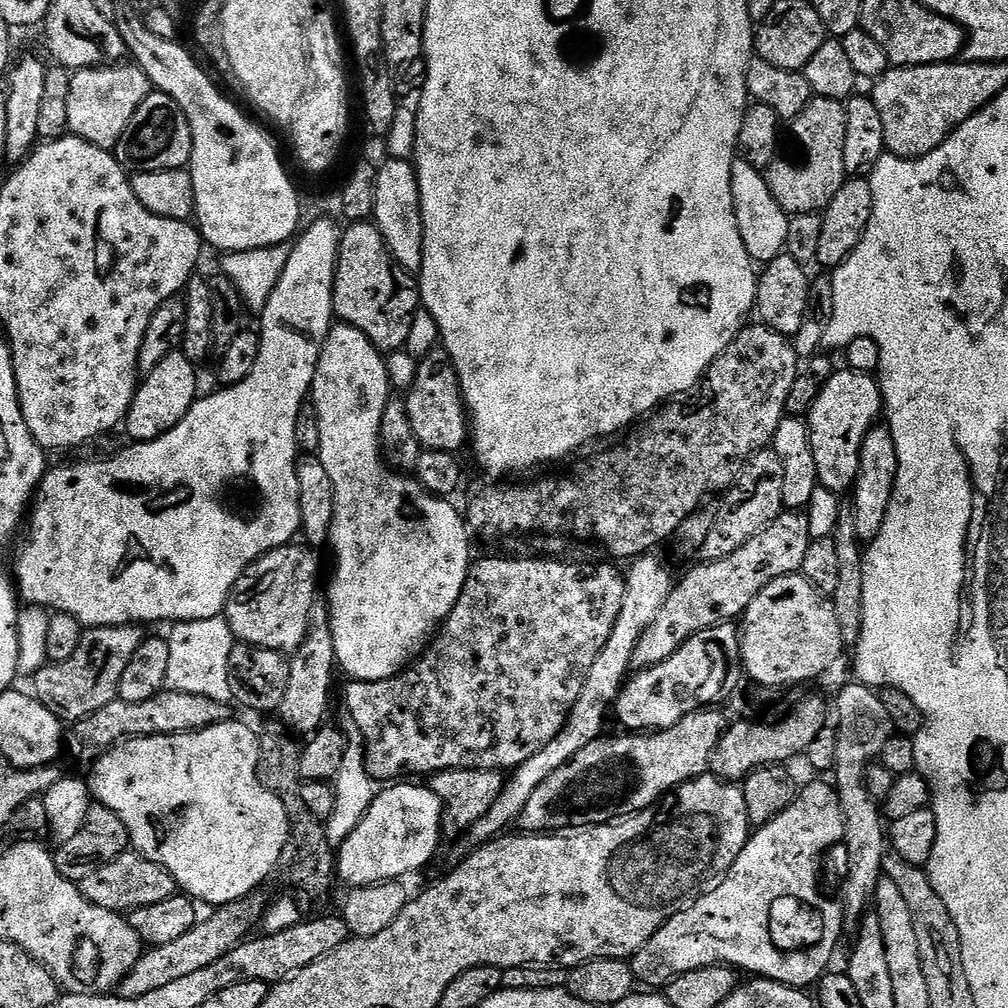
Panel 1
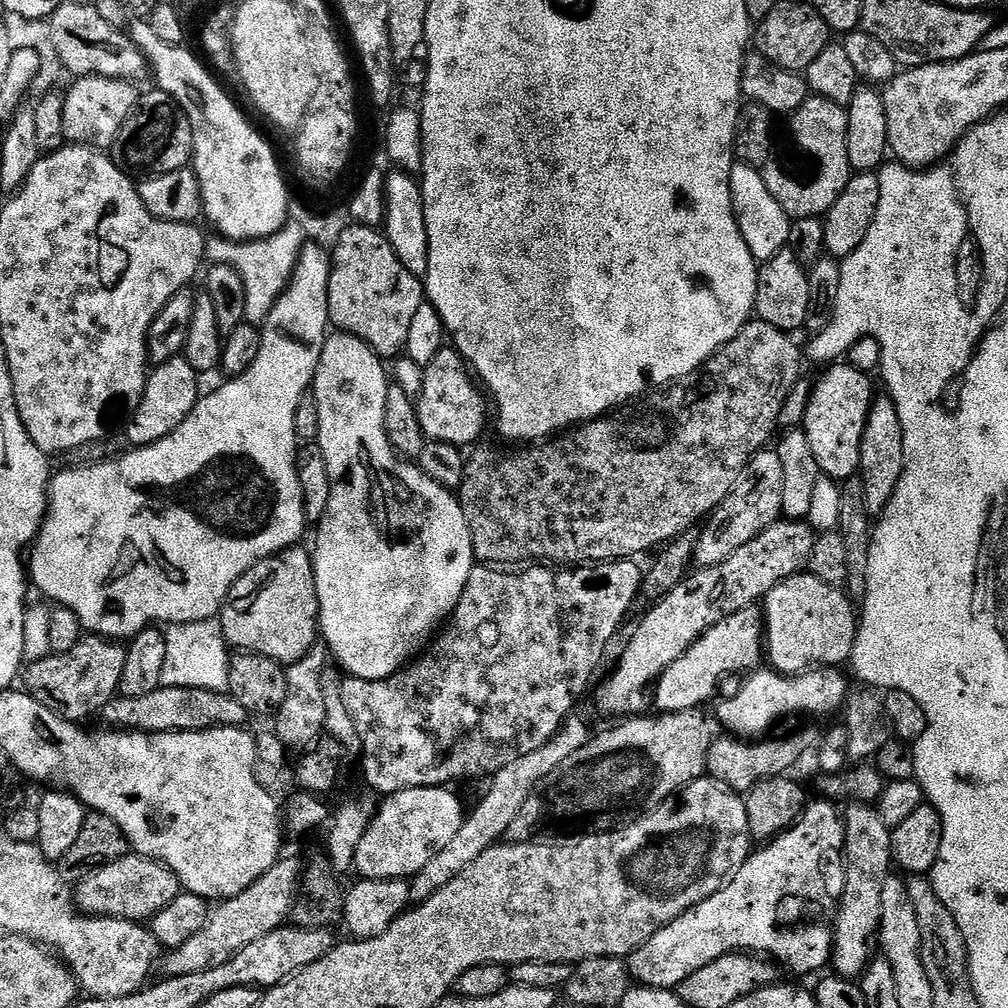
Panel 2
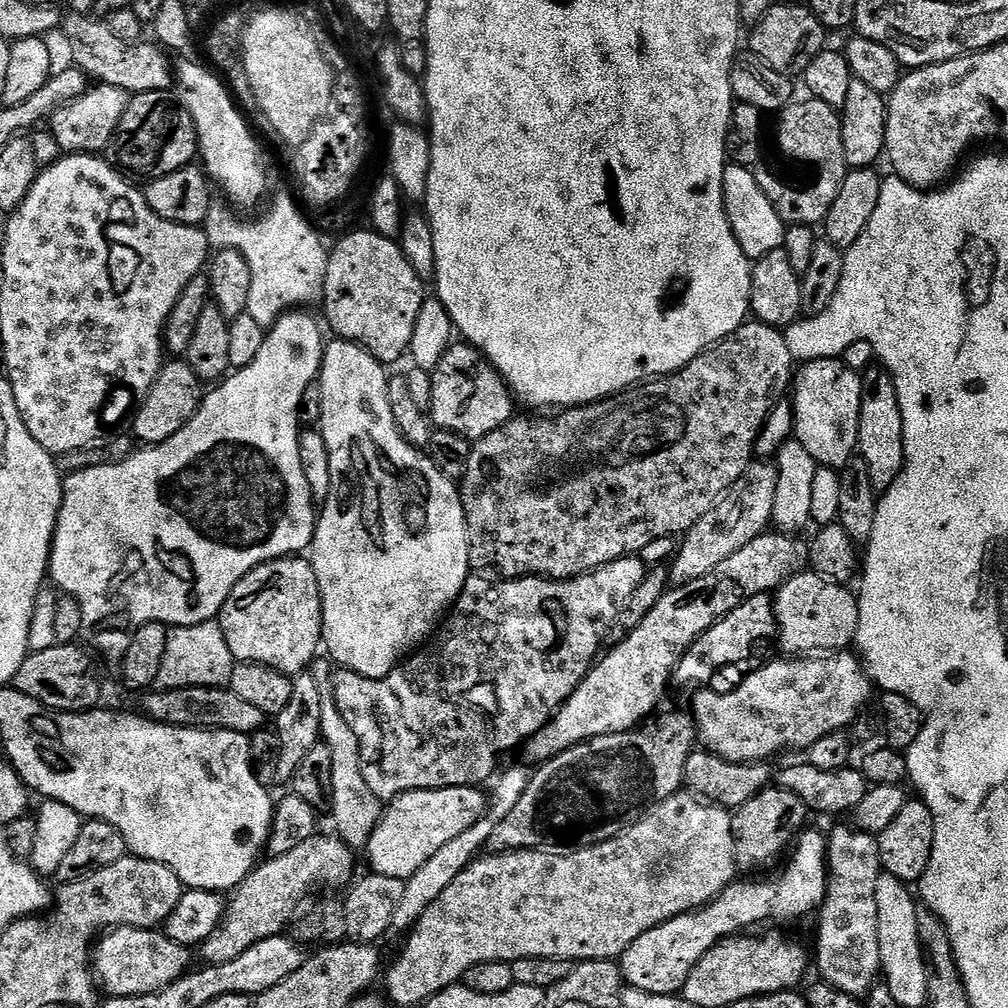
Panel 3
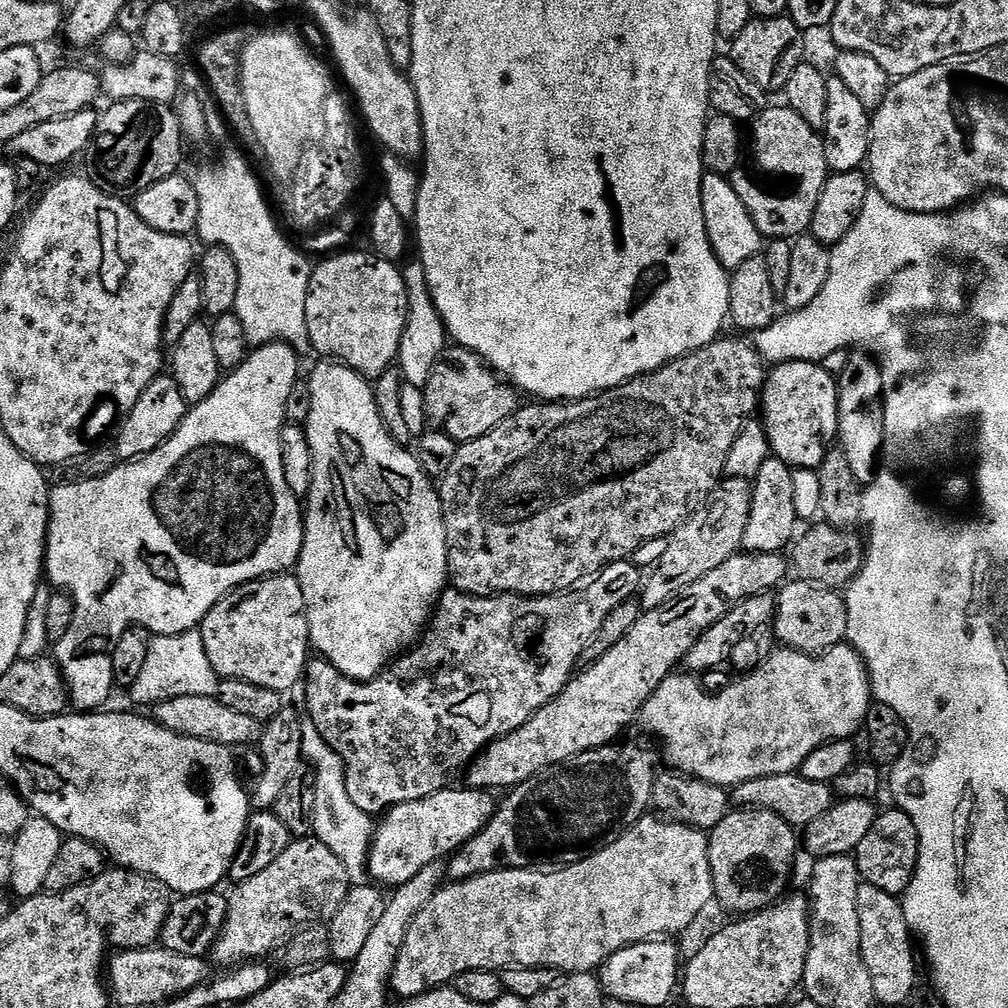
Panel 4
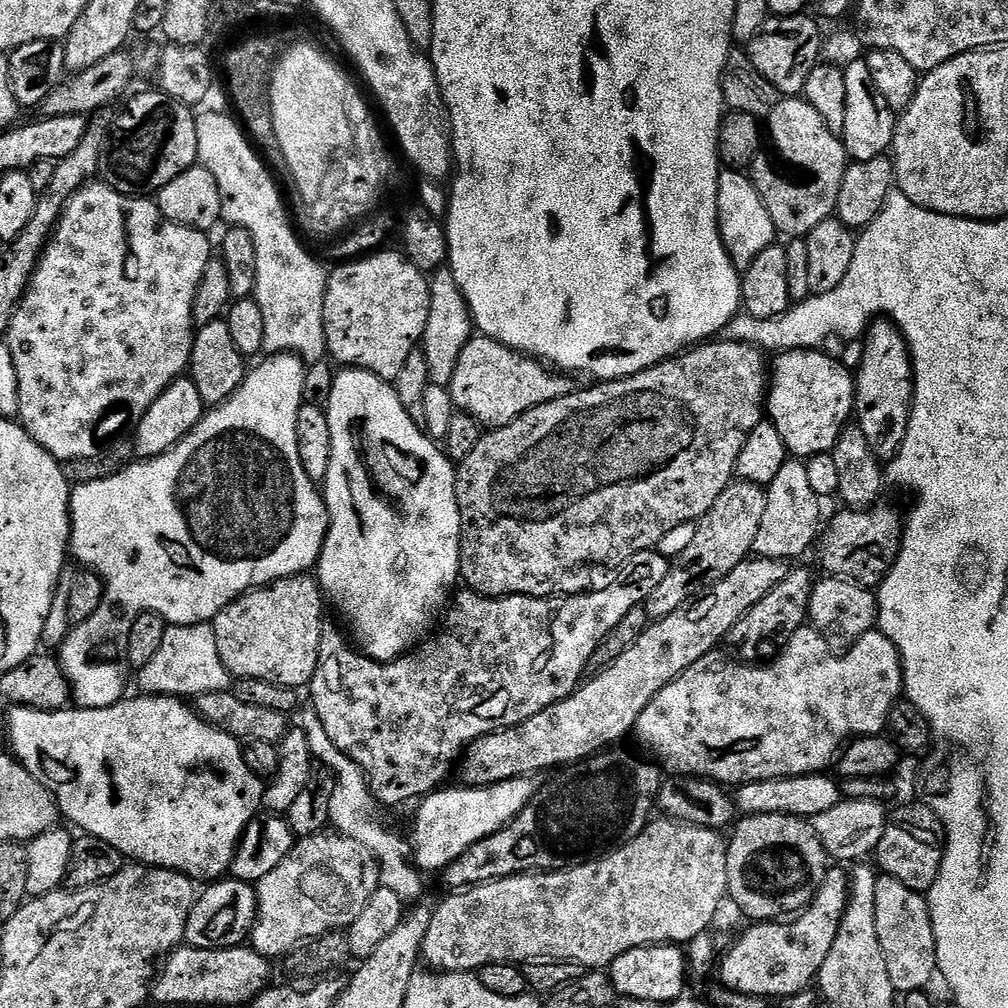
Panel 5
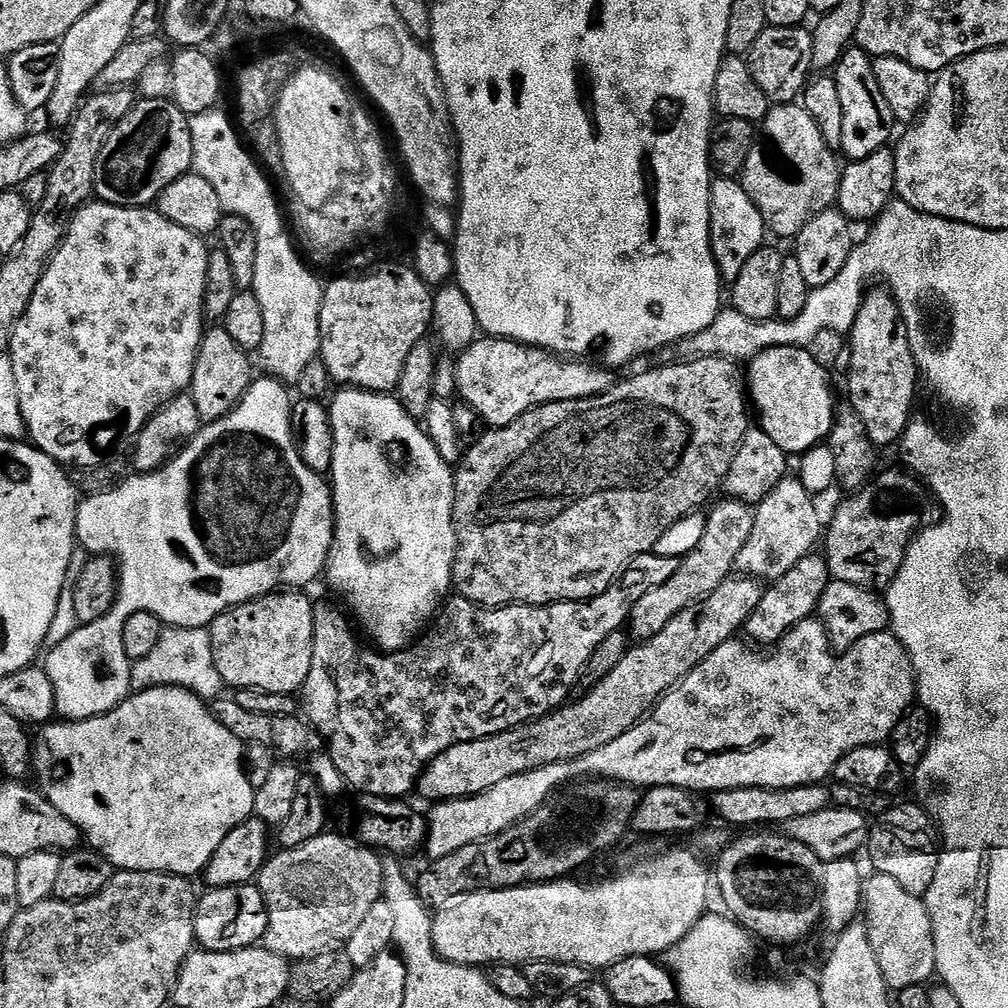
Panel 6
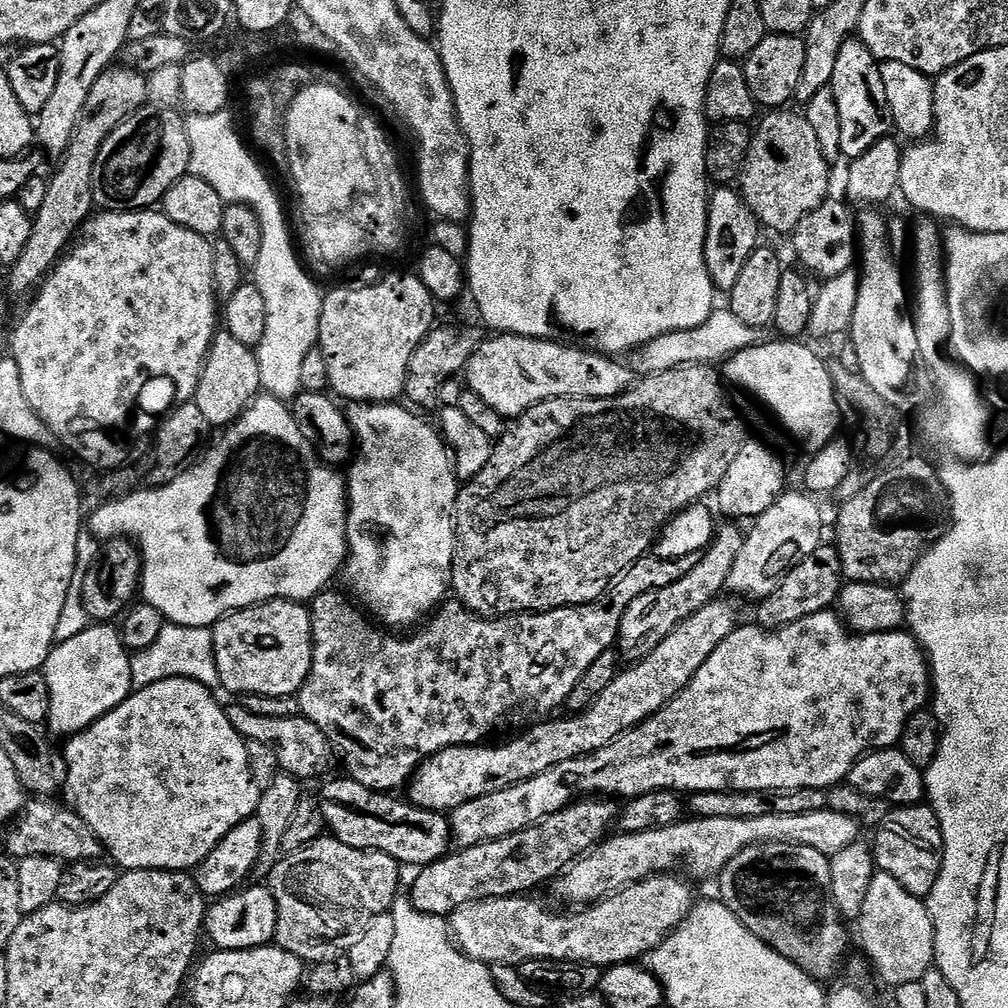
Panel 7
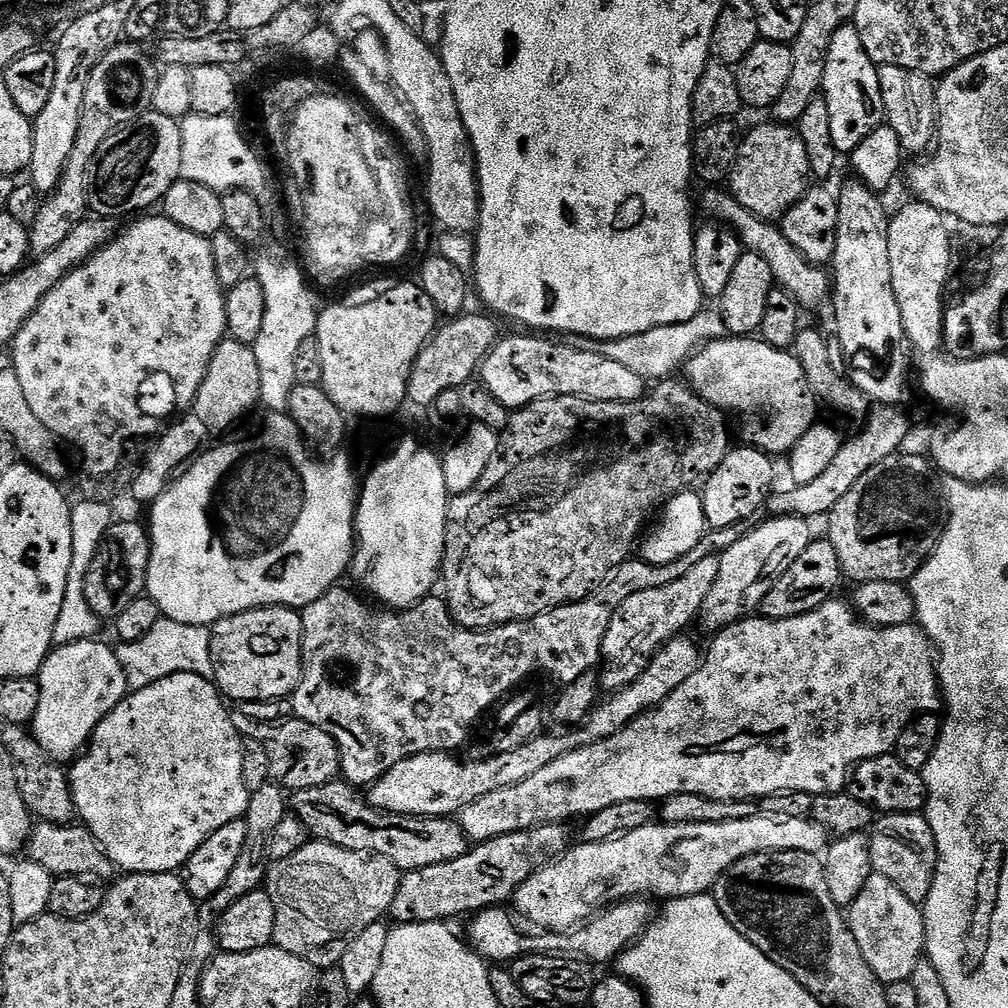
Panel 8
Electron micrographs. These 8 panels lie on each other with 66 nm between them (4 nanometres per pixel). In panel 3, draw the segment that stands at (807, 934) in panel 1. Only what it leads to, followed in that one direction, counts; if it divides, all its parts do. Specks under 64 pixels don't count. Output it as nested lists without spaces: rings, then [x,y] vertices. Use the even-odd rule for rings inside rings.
[[[805,830],[795,841],[792,861],[781,876],[744,878],[741,884],[733,882],[711,904],[646,930],[642,938],[635,940],[618,957],[623,983],[627,987],[629,984],[630,987],[637,988],[637,993],[640,994],[675,996],[683,993],[684,983],[690,978],[690,970],[694,970],[699,960],[720,940],[727,940],[737,933],[747,933],[755,929],[752,928],[755,924],[784,926],[780,924],[804,920],[812,911],[813,915],[828,895],[827,854],[828,840],[825,833],[823,836],[820,832]]]

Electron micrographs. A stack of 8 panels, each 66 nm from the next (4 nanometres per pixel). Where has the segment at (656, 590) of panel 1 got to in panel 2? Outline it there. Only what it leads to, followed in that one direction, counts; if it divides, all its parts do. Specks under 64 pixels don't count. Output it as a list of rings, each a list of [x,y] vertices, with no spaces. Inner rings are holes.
[[[577,714],[569,715],[562,723],[555,735],[551,737],[546,745],[514,762],[508,764],[501,771],[493,775],[490,788],[478,806],[465,817],[464,824],[454,839],[448,842],[411,879],[409,883],[409,899],[413,903],[420,903],[428,900],[437,893],[438,890],[446,886],[447,882],[453,881],[470,864],[503,839],[510,828],[510,823],[518,816],[518,812],[525,805],[526,798],[530,796],[533,789],[540,784],[542,778],[557,769],[558,766],[570,758],[571,754],[576,754],[582,746],[591,740],[592,732],[588,730],[587,724]]]

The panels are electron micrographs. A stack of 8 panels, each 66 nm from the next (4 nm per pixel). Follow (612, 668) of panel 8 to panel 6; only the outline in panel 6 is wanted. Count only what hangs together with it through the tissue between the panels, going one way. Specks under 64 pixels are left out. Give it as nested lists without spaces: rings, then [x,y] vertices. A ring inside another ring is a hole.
[[[724,498],[712,513],[707,513],[702,540],[689,556],[677,563],[674,578],[670,578],[670,582],[662,582],[662,586],[642,594],[642,598],[634,602],[627,622],[631,639],[643,642],[654,638],[654,634],[660,634],[670,623],[670,618],[718,590],[720,583],[733,575],[736,559],[738,554],[742,554],[742,546],[746,546],[746,538],[750,538],[750,530],[754,530],[754,512],[741,500]]]

